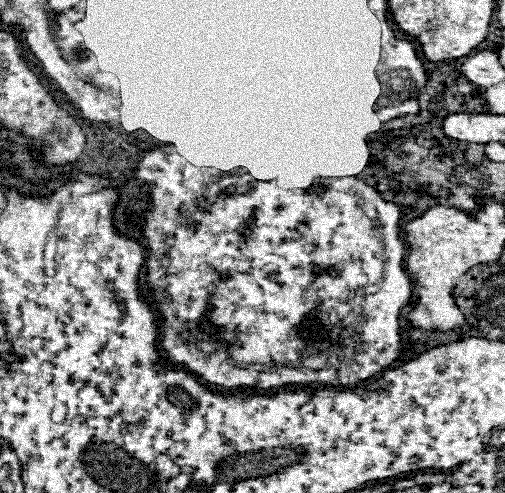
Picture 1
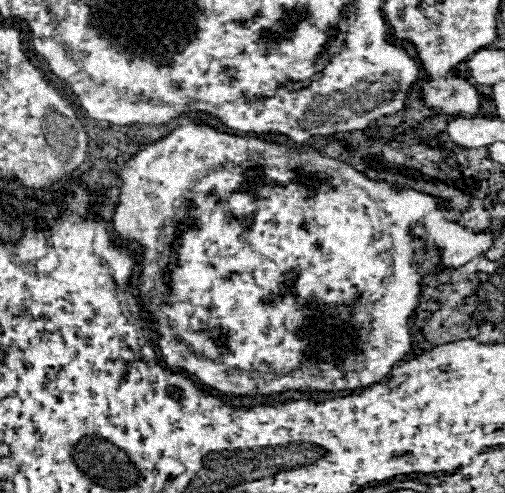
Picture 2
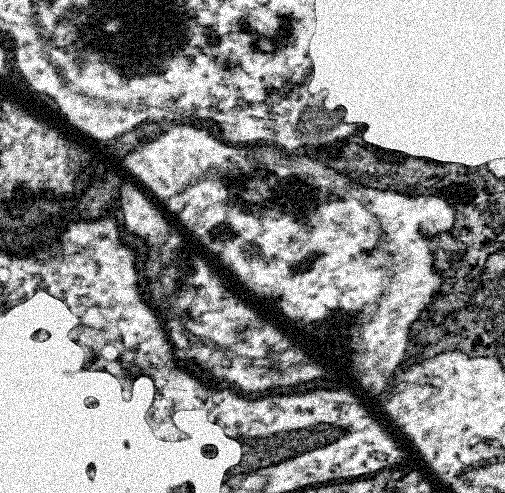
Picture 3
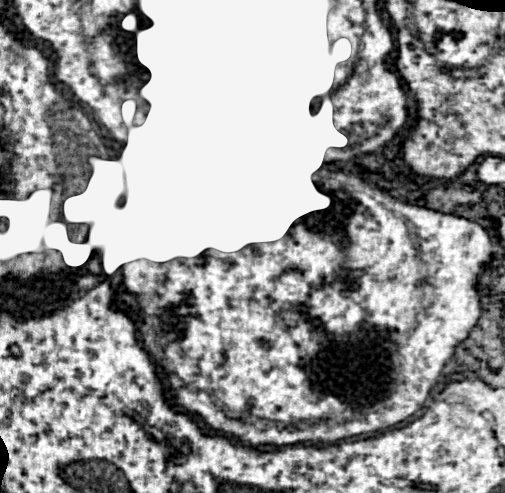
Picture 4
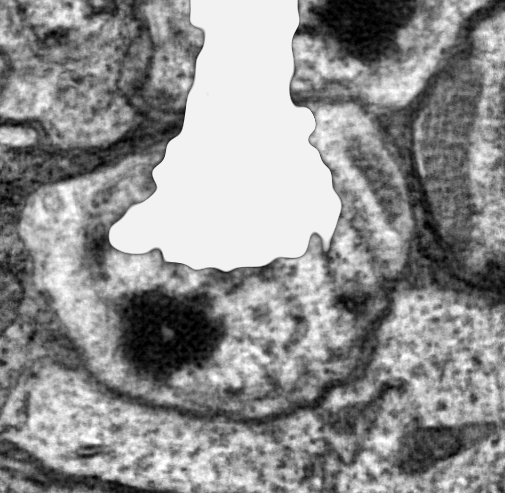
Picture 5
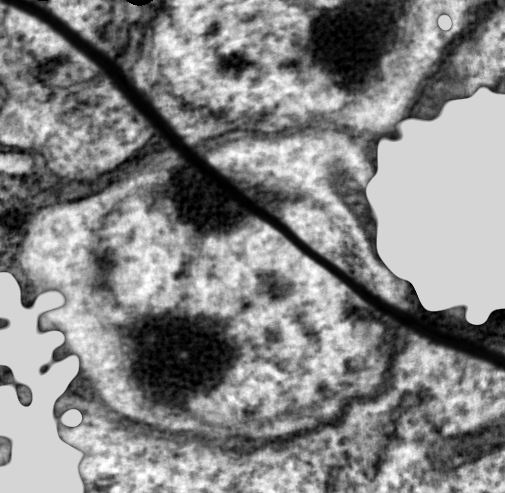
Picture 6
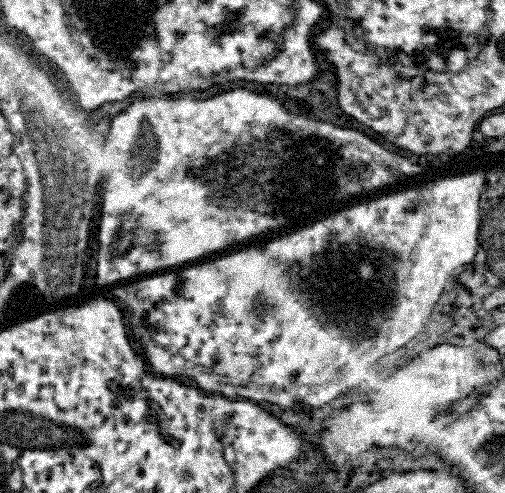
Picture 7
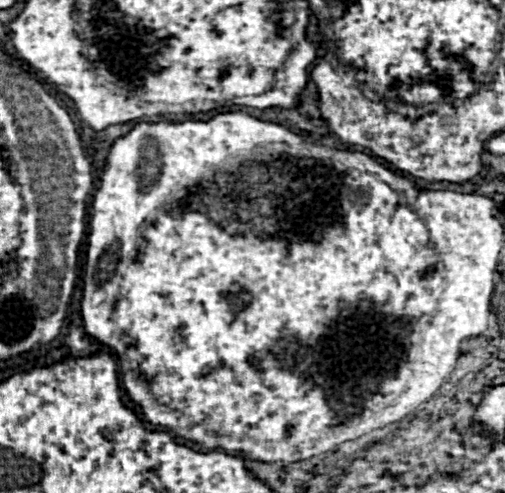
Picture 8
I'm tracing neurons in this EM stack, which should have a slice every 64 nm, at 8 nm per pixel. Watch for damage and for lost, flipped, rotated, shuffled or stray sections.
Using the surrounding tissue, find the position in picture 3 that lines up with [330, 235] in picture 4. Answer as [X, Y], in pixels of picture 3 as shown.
[297, 219]

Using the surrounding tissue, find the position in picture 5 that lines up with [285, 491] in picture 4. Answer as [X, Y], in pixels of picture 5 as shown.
[234, 458]

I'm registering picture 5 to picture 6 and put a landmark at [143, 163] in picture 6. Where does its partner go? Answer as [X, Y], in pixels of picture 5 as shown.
[135, 144]

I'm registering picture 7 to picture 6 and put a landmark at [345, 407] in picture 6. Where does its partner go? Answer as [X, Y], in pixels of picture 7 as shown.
[194, 379]

